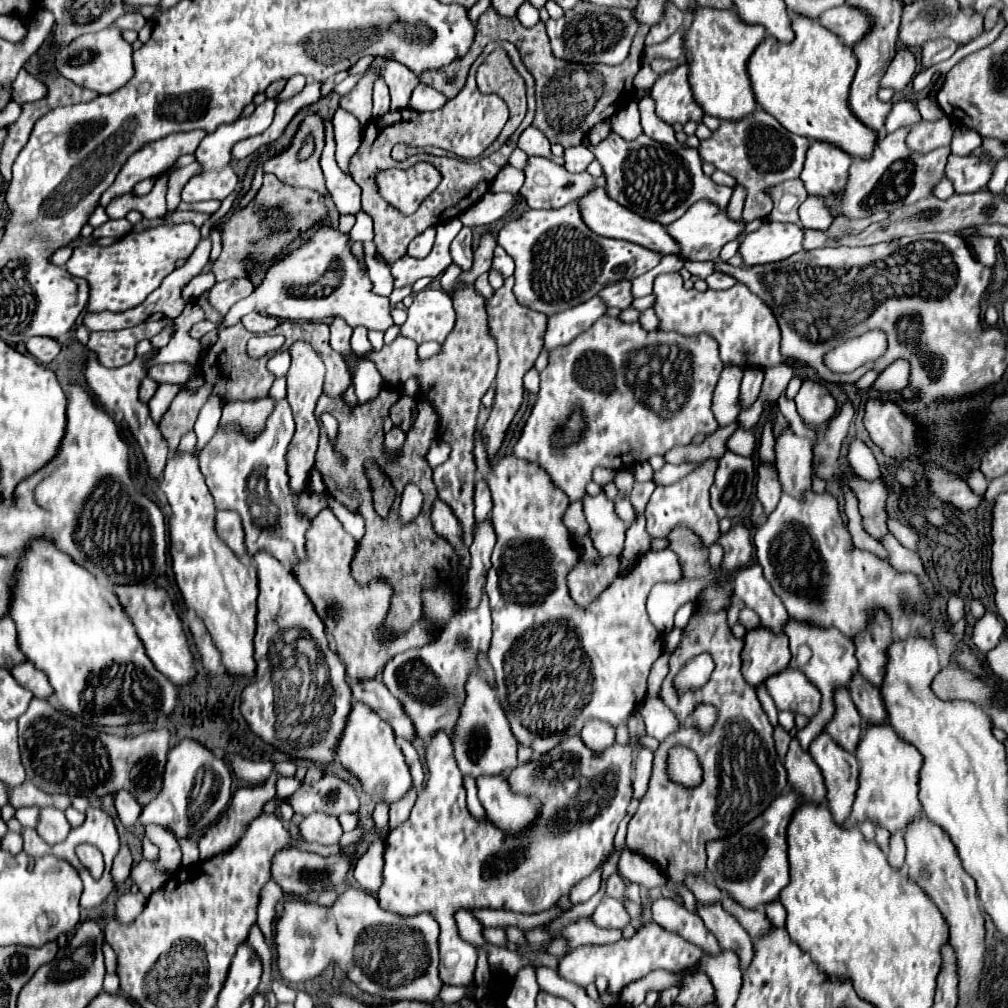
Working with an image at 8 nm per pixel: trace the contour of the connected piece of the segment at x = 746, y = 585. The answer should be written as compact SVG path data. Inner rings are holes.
M752 562L736 572L734 594L760 616L764 628L782 634L788 622L788 612L784 612L784 604L780 604L780 598L772 592L768 580L764 580L760 564Z

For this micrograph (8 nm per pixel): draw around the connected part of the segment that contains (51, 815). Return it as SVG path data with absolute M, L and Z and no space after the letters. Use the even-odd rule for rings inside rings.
M42 808L40 810L40 820L36 824L36 832L48 844L58 844L58 842L62 842L68 836L70 824L68 824L64 812L54 810L54 808Z

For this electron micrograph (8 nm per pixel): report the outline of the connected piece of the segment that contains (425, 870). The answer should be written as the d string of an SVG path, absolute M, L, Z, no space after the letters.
M436 734L426 748L428 782L418 794L410 818L394 828L386 838L384 852L384 882L378 890L378 902L382 908L400 912L402 916L414 916L416 912L428 910L440 924L440 976L446 984L470 984L474 980L478 952L475 946L459 936L454 914L458 908L492 908L512 910L522 914L538 914L552 908L562 896L568 896L572 886L588 878L600 862L610 854L614 846L614 834L618 822L624 818L632 798L632 748L614 744L604 752L596 754L584 746L580 736L566 738L560 746L546 754L544 760L518 766L508 774L508 782L516 792L540 796L542 814L536 822L534 834L524 834L518 844L506 844L508 836L498 830L492 822L476 822L466 807L466 792L463 775L454 759L454 748L450 738Z

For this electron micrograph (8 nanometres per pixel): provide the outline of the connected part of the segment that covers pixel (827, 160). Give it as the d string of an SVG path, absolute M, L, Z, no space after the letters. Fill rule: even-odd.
M812 142L800 180L810 196L820 196L826 200L832 194L844 192L850 164L852 158L834 144Z

